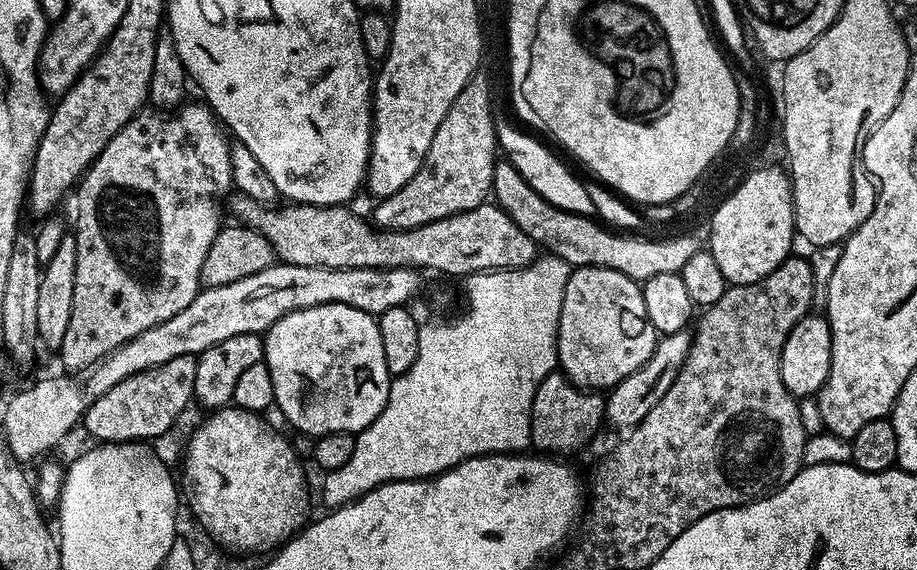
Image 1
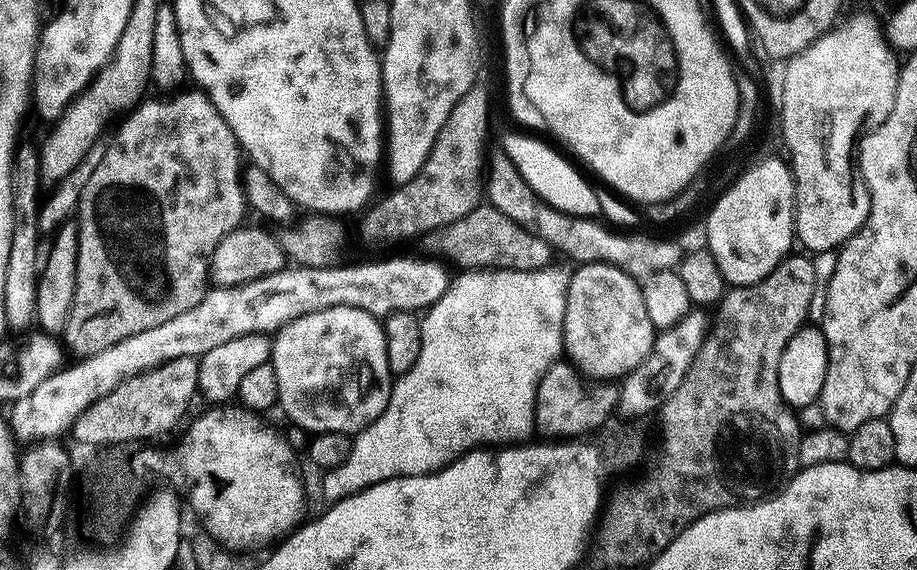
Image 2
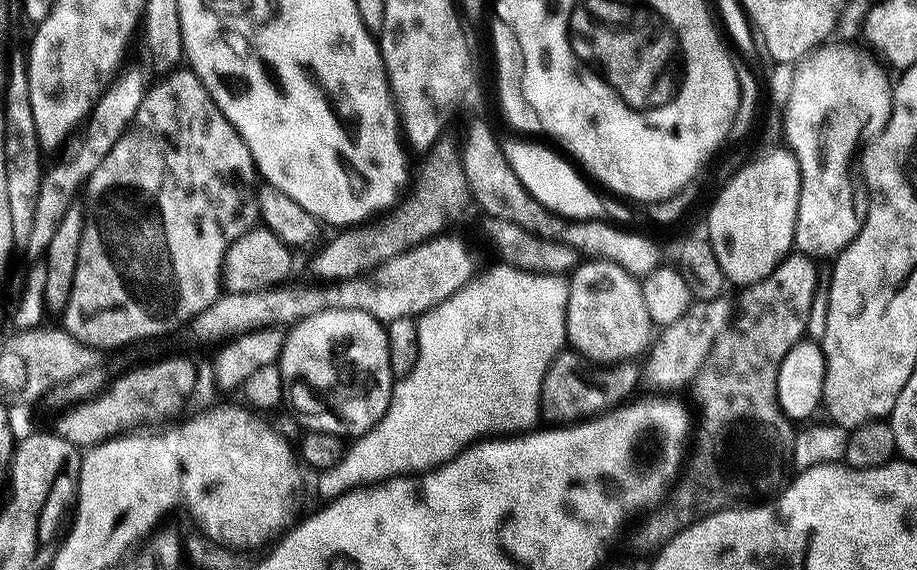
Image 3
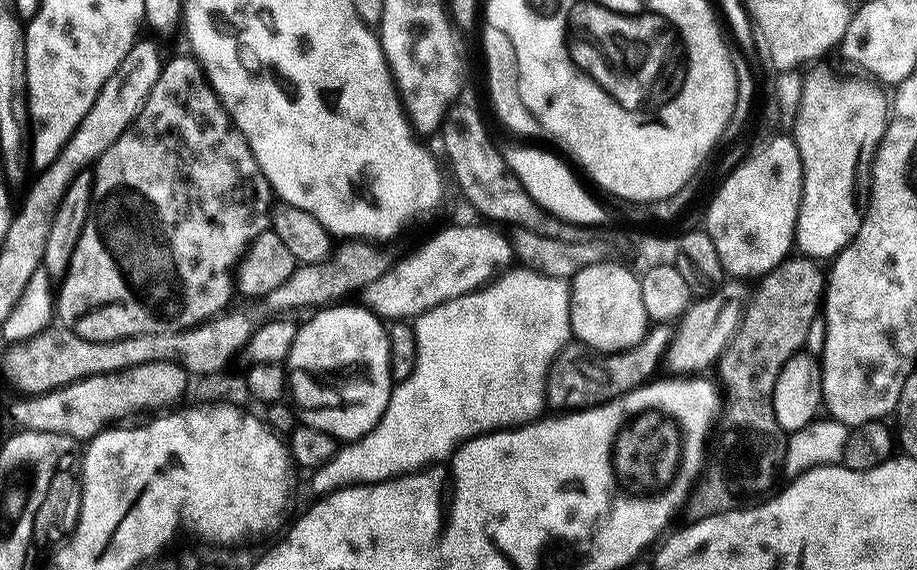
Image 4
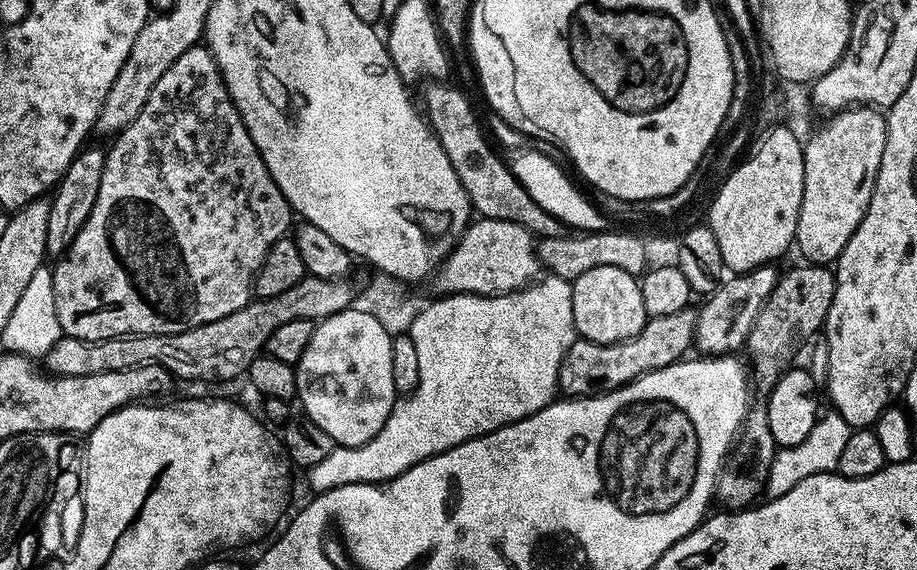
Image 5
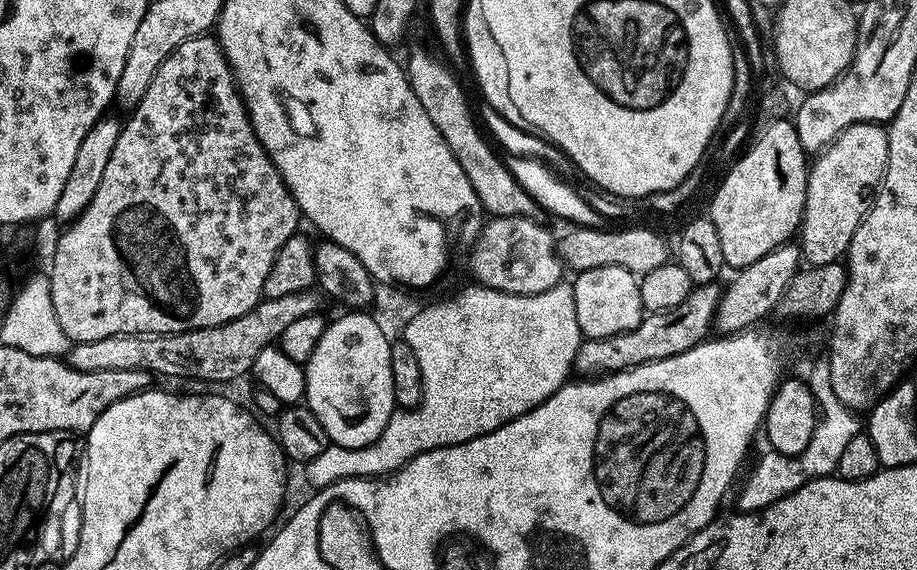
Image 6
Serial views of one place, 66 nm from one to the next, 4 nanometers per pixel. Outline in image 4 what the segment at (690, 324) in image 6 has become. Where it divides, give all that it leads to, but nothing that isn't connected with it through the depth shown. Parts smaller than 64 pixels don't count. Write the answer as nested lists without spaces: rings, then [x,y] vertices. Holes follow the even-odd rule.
[[[656,322],[648,332],[632,348],[624,352],[596,352],[579,342],[569,342],[554,358],[548,371],[546,382],[546,404],[552,410],[579,410],[593,408],[595,404],[603,404],[605,400],[613,400],[632,388],[653,379],[657,375],[656,367],[665,363],[668,347],[672,344],[674,328],[668,322]]]

